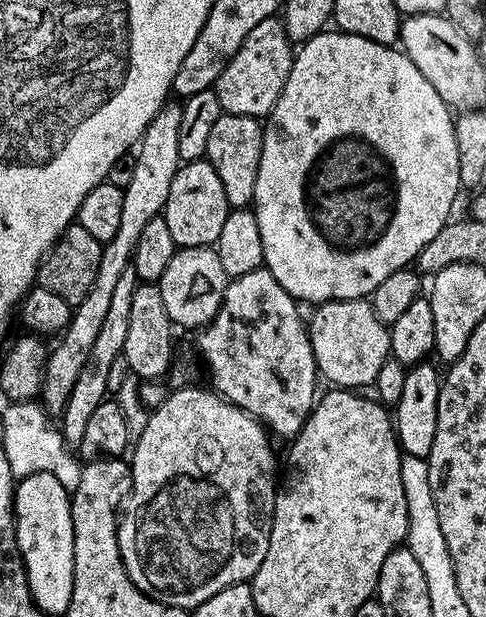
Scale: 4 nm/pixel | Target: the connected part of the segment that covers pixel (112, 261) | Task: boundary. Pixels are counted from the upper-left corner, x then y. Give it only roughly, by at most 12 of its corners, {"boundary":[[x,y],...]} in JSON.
{"boundary":[[182,104],[159,108],[134,150],[121,228],[43,371],[41,404],[62,414],[111,296],[181,164]]}

